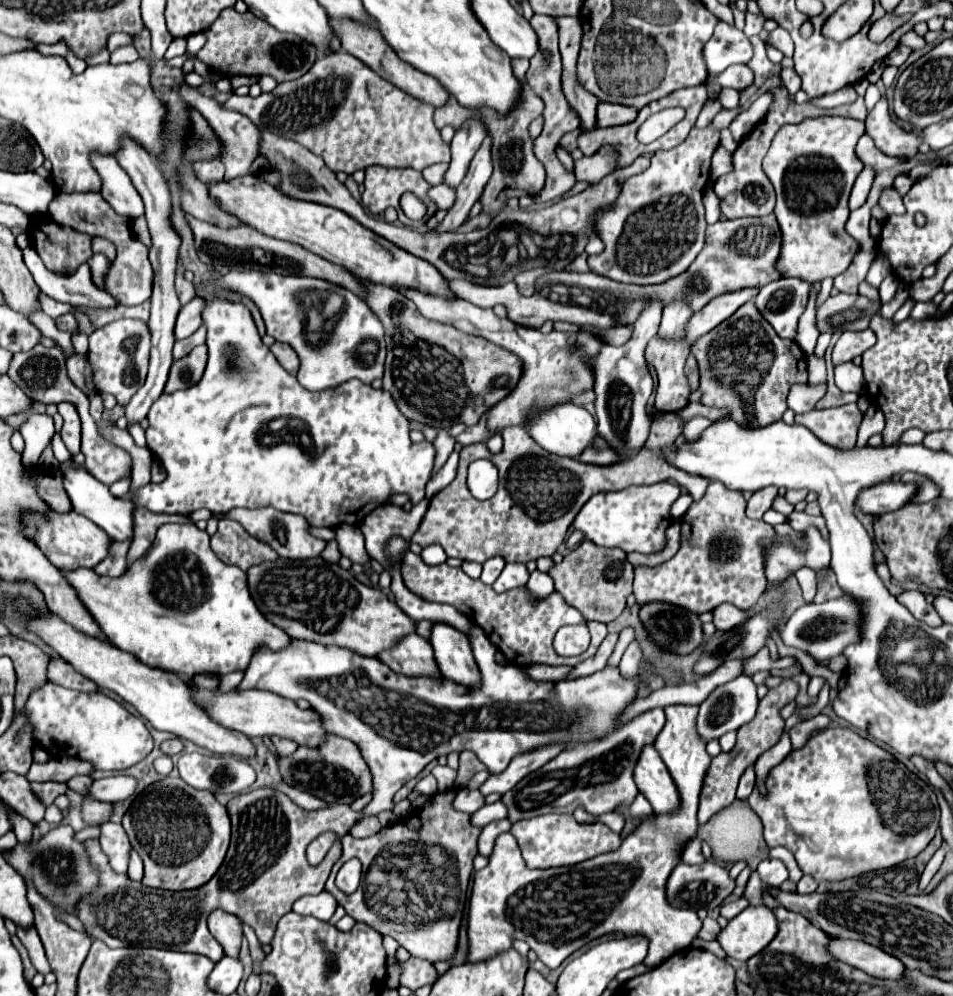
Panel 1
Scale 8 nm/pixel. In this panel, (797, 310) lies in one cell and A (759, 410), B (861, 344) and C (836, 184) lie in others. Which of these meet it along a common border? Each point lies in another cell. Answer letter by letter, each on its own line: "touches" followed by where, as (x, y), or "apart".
A: touches (770, 323)
B: apart
C: touches (798, 278)

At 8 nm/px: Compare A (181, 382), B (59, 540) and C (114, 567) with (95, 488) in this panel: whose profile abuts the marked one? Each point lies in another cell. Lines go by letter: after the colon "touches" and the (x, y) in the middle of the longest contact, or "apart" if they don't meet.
A: apart
B: touches (94, 523)
C: touches (121, 541)

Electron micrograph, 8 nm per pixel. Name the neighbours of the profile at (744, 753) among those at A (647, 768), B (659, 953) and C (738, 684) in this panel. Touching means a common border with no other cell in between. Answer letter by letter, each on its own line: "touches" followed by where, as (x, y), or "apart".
A: apart
B: touches (701, 790)
C: touches (752, 719)

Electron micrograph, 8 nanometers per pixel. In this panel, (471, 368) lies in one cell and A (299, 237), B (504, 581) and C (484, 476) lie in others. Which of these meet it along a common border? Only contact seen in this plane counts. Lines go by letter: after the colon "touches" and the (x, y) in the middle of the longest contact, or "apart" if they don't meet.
A: touches (381, 284)
B: apart
C: apart

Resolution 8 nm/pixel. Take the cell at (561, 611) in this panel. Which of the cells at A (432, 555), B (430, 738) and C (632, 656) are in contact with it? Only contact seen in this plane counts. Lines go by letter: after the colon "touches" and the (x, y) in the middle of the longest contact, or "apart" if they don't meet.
A: touches (430, 564)
B: touches (486, 636)
C: apart

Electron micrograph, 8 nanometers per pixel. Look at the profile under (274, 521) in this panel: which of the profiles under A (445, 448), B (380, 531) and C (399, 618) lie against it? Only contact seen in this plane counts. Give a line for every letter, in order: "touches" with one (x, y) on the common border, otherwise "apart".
A: apart
B: apart
C: touches (299, 559)

